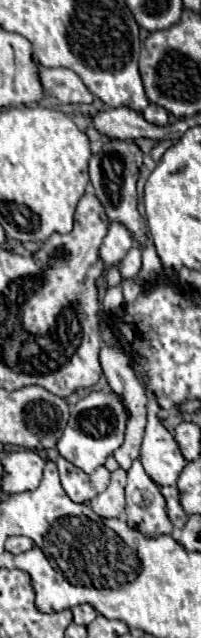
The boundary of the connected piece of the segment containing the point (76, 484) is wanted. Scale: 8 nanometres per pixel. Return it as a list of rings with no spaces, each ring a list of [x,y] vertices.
[[[61,456],[55,460],[55,464],[59,468],[61,484],[73,502],[89,502],[91,498],[101,494],[109,484],[111,474],[105,466],[99,466],[93,474],[85,474],[83,470],[79,470]]]

